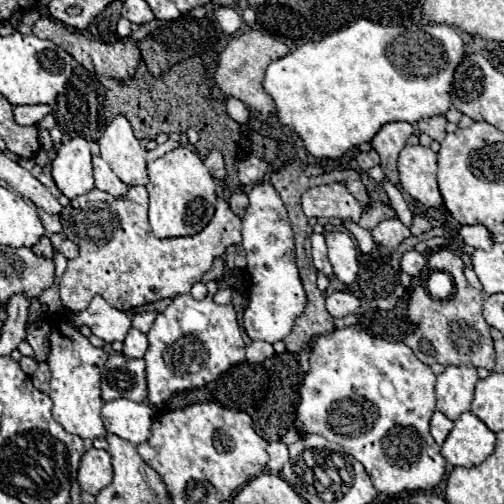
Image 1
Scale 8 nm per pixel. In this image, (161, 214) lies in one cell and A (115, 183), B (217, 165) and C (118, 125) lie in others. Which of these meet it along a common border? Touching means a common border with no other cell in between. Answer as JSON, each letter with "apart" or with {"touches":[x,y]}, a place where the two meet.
{"A":"apart","B":{"touches":[209,170]},"C":{"touches":[147,174]}}

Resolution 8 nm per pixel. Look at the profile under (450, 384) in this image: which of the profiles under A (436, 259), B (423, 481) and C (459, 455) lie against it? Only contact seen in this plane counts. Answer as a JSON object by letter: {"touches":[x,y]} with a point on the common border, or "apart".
{"A":{"touches":[462,365]},"B":{"touches":[434,393]},"C":{"touches":[461,414]}}

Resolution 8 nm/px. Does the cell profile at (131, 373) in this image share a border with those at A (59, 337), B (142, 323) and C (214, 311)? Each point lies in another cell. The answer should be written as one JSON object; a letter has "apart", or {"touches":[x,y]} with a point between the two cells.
{"A":{"touches":[100,380]},"B":"apart","C":{"touches":[146,380]}}

